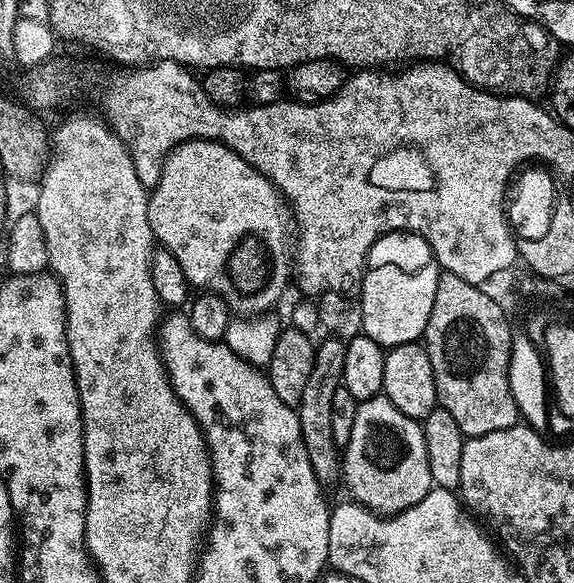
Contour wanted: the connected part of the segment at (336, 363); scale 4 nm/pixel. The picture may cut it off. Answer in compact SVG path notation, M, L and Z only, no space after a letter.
M333 336L324 340L320 340L315 346L313 371L309 371L309 380L303 388L297 412L305 451L309 455L309 467L313 467L313 475L317 475L320 485L330 487L340 484L343 476L341 446L333 439L333 395L337 392L337 387L343 384L347 341Z

